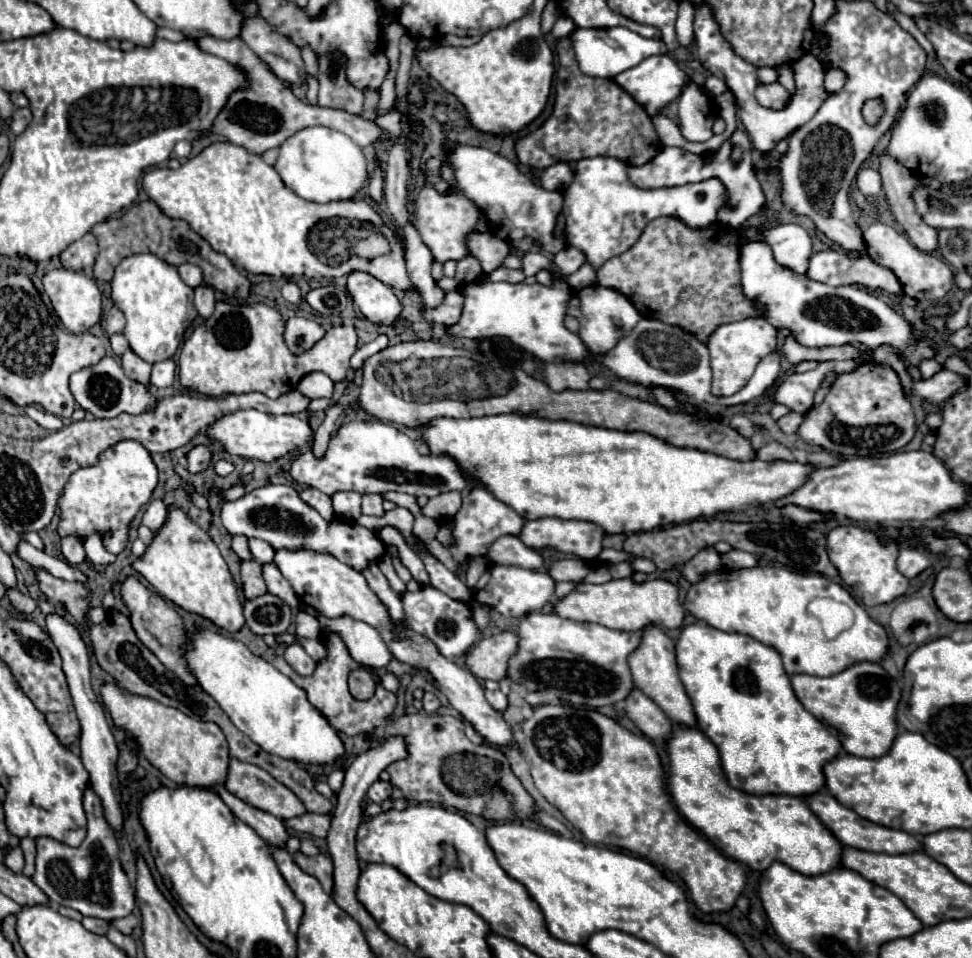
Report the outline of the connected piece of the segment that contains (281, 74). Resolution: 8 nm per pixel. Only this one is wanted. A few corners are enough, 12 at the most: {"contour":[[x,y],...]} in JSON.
{"contour":[[241,2],[243,42],[291,86],[305,84],[299,48],[255,4]]}

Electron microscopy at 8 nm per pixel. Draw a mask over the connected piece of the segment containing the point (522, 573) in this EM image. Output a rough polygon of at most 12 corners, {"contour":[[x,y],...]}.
{"contour":[[491,564],[473,594],[505,618],[553,600],[543,570]]}

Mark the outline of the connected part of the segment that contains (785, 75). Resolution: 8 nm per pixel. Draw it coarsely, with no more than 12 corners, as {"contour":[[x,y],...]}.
{"contour":[[789,64],[775,68],[779,72],[779,82],[795,92],[793,70]]}

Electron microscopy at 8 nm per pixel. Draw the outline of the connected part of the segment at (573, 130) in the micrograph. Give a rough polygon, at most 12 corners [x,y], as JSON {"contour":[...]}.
{"contour":[[557,40],[553,112],[515,142],[523,166],[661,150],[615,80],[585,76]]}

